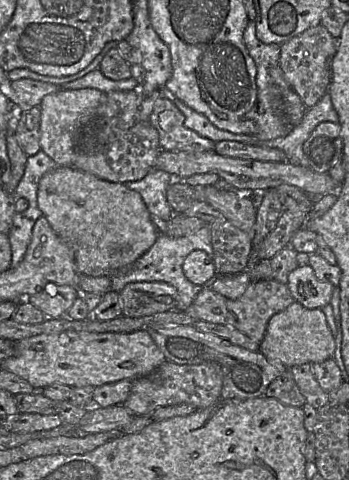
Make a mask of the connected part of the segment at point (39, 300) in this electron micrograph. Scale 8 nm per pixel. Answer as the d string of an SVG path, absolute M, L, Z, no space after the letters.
M48 283L43 290L24 301L38 308L46 318L56 319L66 316L75 299L81 295L78 287Z

